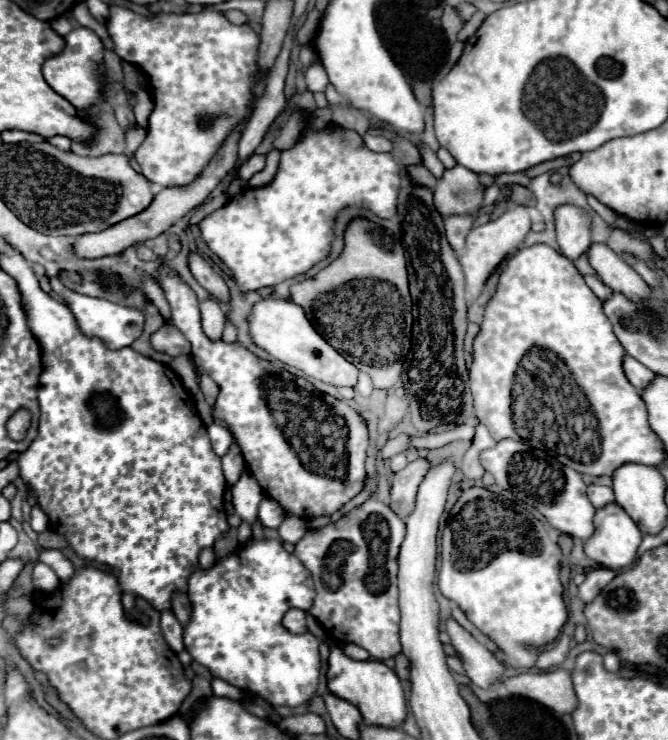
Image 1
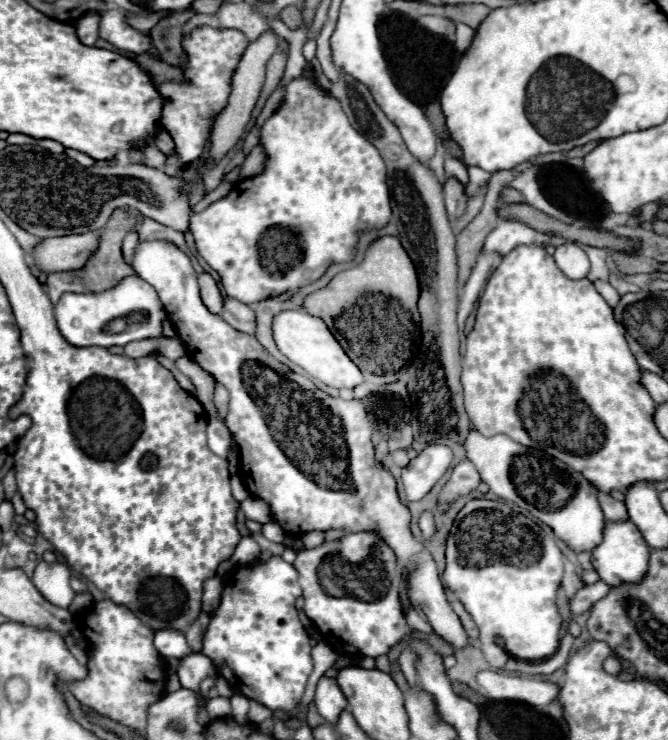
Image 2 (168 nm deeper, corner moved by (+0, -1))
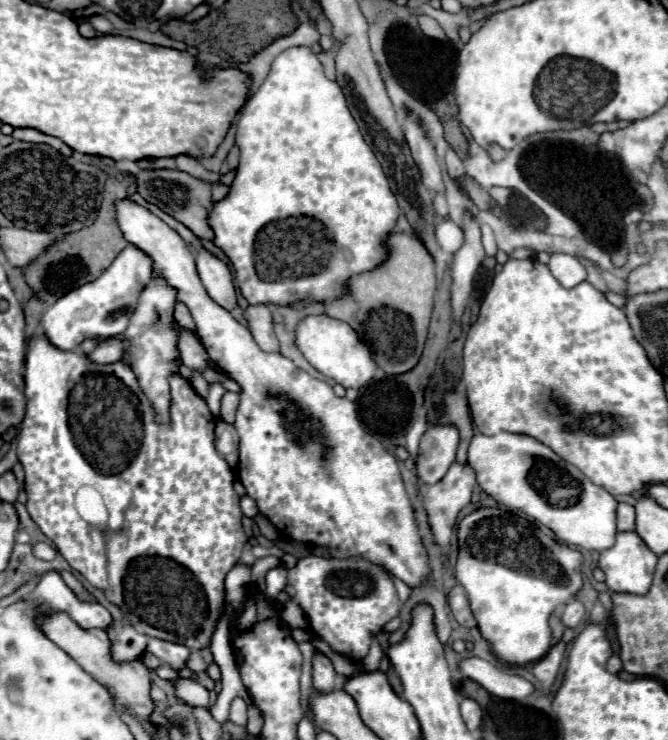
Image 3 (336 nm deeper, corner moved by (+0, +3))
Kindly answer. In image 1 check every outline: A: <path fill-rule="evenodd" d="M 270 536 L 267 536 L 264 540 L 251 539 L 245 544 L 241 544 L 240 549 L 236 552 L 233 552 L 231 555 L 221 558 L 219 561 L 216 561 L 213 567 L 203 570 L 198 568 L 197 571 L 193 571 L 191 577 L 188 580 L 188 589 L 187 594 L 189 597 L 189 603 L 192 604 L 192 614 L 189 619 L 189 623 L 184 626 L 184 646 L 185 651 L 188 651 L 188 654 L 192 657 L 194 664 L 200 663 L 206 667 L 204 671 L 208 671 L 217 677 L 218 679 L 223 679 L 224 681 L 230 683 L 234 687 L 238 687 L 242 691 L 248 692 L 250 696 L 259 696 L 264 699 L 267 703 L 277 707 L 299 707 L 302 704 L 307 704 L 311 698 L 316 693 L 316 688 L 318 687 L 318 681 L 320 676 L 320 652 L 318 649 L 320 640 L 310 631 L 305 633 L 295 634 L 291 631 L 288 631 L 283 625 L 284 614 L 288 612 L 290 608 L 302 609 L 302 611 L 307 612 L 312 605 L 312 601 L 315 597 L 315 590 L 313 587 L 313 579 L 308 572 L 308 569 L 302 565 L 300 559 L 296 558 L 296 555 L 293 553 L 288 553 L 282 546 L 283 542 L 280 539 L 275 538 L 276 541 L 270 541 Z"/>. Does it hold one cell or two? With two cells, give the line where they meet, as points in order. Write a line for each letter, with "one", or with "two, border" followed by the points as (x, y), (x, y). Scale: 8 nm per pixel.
A: one

